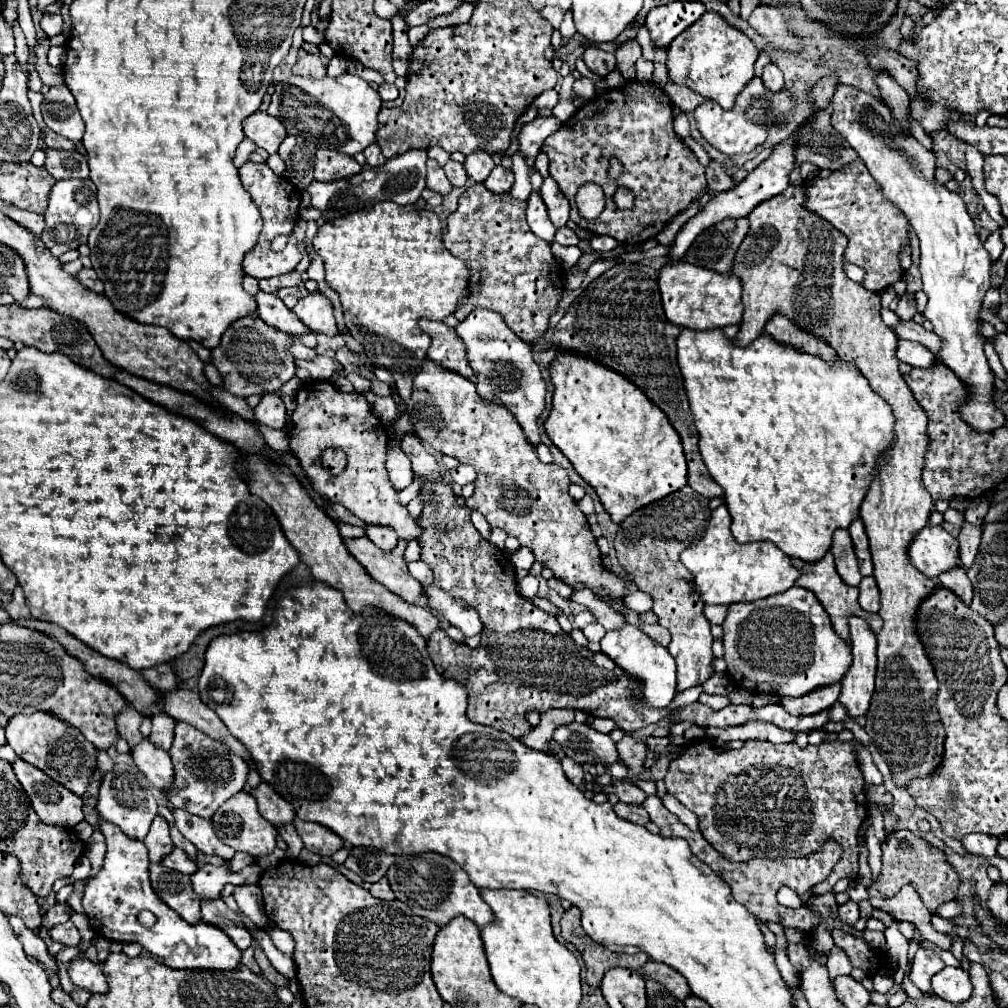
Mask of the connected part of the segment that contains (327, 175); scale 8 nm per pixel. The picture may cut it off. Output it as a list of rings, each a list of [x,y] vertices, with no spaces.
[[[318,150],[316,152],[316,166],[314,166],[314,178],[318,182],[334,182],[342,178],[350,178],[358,174],[362,166],[348,154],[338,154],[332,150]]]

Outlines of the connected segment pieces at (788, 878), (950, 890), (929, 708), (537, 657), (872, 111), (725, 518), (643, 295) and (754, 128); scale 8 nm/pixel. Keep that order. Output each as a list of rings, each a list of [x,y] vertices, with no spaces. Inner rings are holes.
[[[648,796],[644,800],[644,808],[646,812],[650,814],[650,820],[660,828],[660,836],[664,838],[684,838],[690,846],[690,850],[704,862],[708,864],[732,890],[732,896],[736,902],[744,904],[746,910],[750,914],[754,914],[756,918],[766,918],[770,922],[776,922],[784,928],[794,928],[798,932],[804,932],[804,934],[812,934],[814,928],[820,924],[820,914],[818,912],[812,912],[810,908],[802,906],[802,908],[786,908],[786,906],[780,906],[778,900],[776,900],[776,892],[782,888],[782,886],[788,886],[790,890],[794,890],[802,904],[806,904],[810,898],[814,898],[816,894],[812,892],[812,888],[820,882],[820,880],[826,880],[828,874],[830,874],[830,868],[836,864],[838,860],[838,854],[842,854],[842,850],[838,850],[838,844],[836,842],[826,842],[826,846],[822,846],[820,852],[816,854],[810,854],[810,858],[778,858],[778,860],[768,860],[768,858],[754,858],[754,860],[748,860],[748,862],[732,862],[732,860],[726,860],[724,856],[720,856],[704,838],[700,832],[694,832],[690,830],[686,824],[678,822],[678,818],[674,818],[674,814],[670,814],[662,802],[658,800],[658,796]]]
[[[910,830],[892,832],[882,844],[882,852],[884,852],[882,874],[880,874],[880,880],[872,886],[882,896],[892,898],[900,892],[902,886],[912,884],[930,912],[934,912],[940,904],[944,904],[948,900],[954,900],[954,894],[956,894],[956,888],[958,888],[960,880],[958,880],[958,874],[952,870],[952,866],[946,862],[944,852],[930,846],[922,838],[914,836]]]
[[[788,138],[776,144],[772,156],[754,168],[750,176],[742,180],[734,190],[714,196],[688,224],[682,226],[674,244],[670,246],[670,260],[682,260],[694,238],[714,222],[748,216],[750,230],[742,240],[734,256],[734,264],[728,272],[730,276],[740,278],[744,304],[744,316],[734,344],[748,346],[762,334],[766,322],[774,314],[782,314],[790,318],[800,330],[806,330],[808,334],[828,342],[840,360],[852,362],[870,382],[872,390],[892,406],[896,424],[900,428],[900,442],[894,444],[890,460],[876,468],[874,482],[860,508],[860,518],[870,538],[874,578],[880,588],[878,616],[884,622],[880,634],[876,634],[876,692],[866,714],[864,730],[868,732],[876,750],[884,756],[884,760],[888,760],[886,764],[894,782],[906,788],[914,778],[932,776],[944,754],[944,726],[936,710],[938,680],[916,634],[916,612],[922,600],[926,600],[938,588],[938,582],[920,574],[908,558],[910,542],[916,538],[922,526],[928,524],[932,514],[932,496],[920,478],[924,470],[924,454],[928,450],[928,418],[898,370],[898,338],[880,318],[880,296],[868,292],[864,286],[852,282],[844,274],[842,254],[848,240],[826,220],[818,218],[816,214],[806,214],[802,206],[806,200],[804,186],[788,188],[792,164],[794,150],[790,150]]]
[[[404,434],[400,448],[412,462],[414,478],[424,478],[424,486],[420,490],[424,508],[418,518],[418,524],[422,526],[422,534],[418,536],[422,560],[432,568],[434,584],[480,610],[480,620],[484,624],[478,648],[454,642],[444,634],[444,630],[436,630],[426,640],[430,644],[430,658],[436,670],[466,688],[468,718],[472,722],[504,730],[512,738],[524,736],[524,710],[546,712],[550,708],[572,708],[584,710],[590,716],[610,718],[616,722],[616,728],[624,732],[634,732],[672,716],[678,720],[694,720],[698,726],[706,728],[728,728],[750,720],[762,720],[794,732],[808,732],[828,722],[828,712],[792,716],[780,704],[768,704],[762,708],[730,704],[714,712],[710,706],[694,702],[682,710],[672,710],[670,714],[666,710],[634,704],[634,698],[630,698],[630,690],[634,688],[632,678],[626,678],[622,670],[618,670],[618,666],[614,666],[614,662],[610,662],[610,658],[602,652],[590,652],[588,648],[578,646],[560,628],[554,616],[542,612],[518,594],[514,566],[502,550],[478,534],[470,522],[470,510],[456,502],[450,482],[442,478],[442,466],[424,448],[424,444],[416,436]]]
[[[838,82],[832,96],[830,122],[858,152],[868,172],[882,186],[886,198],[902,210],[920,238],[922,290],[928,296],[924,318],[932,322],[934,334],[942,338],[936,358],[968,388],[968,396],[958,404],[958,414],[978,432],[1000,428],[1004,424],[1004,414],[994,404],[994,374],[984,354],[984,336],[980,334],[980,308],[990,288],[992,260],[978,240],[966,204],[956,192],[946,190],[934,180],[936,154],[928,152],[914,136],[904,136],[888,106],[874,96]]]
[[[726,504],[712,510],[710,524],[702,540],[682,552],[682,562],[694,574],[694,586],[700,592],[704,604],[734,604],[734,602],[754,602],[786,588],[792,588],[800,578],[800,570],[792,566],[790,558],[772,542],[758,544],[738,544],[730,532],[730,514]]]
[[[622,262],[598,276],[588,284],[586,290],[570,304],[564,318],[556,324],[552,338],[536,338],[532,350],[542,352],[548,348],[558,348],[562,352],[574,352],[592,358],[594,362],[606,364],[606,358],[616,358],[612,362],[624,368],[626,378],[640,386],[644,394],[670,418],[672,428],[678,432],[686,462],[688,462],[688,484],[706,498],[724,498],[724,490],[712,480],[710,472],[698,450],[698,430],[688,406],[684,384],[680,382],[680,370],[676,364],[676,338],[680,328],[670,324],[664,316],[658,272],[644,262]]]
[[[752,78],[746,84],[746,88],[738,94],[732,110],[722,110],[714,102],[704,102],[696,108],[694,120],[696,120],[696,128],[700,130],[700,134],[706,138],[706,142],[710,146],[714,146],[718,152],[732,156],[732,154],[752,152],[756,146],[764,144],[768,130],[776,124],[780,126],[786,120],[790,120],[792,110],[796,106],[798,106],[798,102],[790,96],[788,90],[782,90],[778,94],[770,94],[770,90],[766,90],[766,86],[762,86],[760,78]]]

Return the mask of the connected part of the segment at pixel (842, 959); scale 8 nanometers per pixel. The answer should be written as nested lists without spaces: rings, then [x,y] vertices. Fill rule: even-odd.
[[[832,948],[830,954],[828,954],[828,962],[826,962],[826,968],[828,974],[830,974],[830,980],[834,982],[836,976],[842,976],[842,974],[848,974],[852,970],[852,964],[848,960],[848,956],[840,950],[840,948]]]

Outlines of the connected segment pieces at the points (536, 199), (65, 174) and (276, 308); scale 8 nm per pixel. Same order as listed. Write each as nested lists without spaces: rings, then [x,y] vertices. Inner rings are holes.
[[[532,192],[532,196],[528,198],[528,226],[538,238],[542,238],[546,242],[554,242],[556,228],[550,222],[546,208],[544,208],[544,202],[542,202],[538,192]]]
[[[47,148],[44,168],[54,180],[68,180],[68,178],[88,178],[88,166],[84,156],[76,150],[53,150]],[[78,162],[82,166],[78,166]]]
[[[258,292],[256,302],[258,302],[258,316],[268,326],[288,332],[288,334],[296,334],[296,336],[310,332],[310,328],[292,310],[288,310],[276,294]]]

